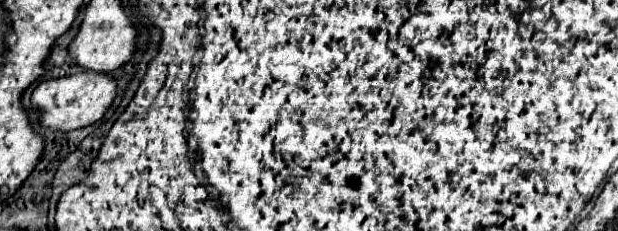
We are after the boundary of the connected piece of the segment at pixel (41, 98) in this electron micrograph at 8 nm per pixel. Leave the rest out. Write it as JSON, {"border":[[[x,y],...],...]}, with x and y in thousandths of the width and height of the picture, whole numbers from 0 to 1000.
{"border":[[[128,312],[121,329],[108,338],[92,338],[92,346],[70,346],[53,416],[50,442],[66,476],[66,545],[70,554],[86,554],[99,571],[125,563],[154,537],[157,519],[167,511],[173,468],[183,450],[189,416],[189,355],[176,320],[167,312]]]}

